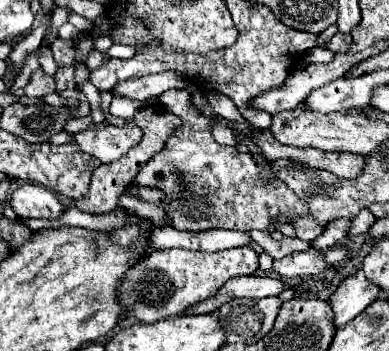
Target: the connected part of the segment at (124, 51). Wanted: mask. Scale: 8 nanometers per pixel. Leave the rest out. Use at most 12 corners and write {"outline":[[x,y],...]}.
{"outline":[[113,44],[108,49],[111,58],[129,59],[136,49]]}

